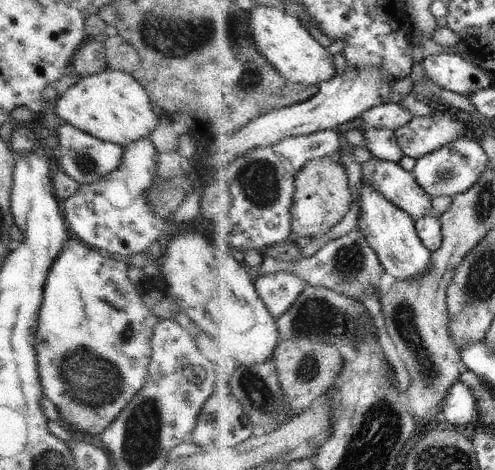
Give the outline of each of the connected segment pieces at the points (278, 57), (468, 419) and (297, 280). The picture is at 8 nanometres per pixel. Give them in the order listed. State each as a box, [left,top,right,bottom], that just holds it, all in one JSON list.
[[250,6,338,88],[444,382,478,428],[255,271,309,318]]

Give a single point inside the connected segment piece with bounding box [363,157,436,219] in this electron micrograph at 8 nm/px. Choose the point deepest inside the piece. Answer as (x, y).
(394, 181)

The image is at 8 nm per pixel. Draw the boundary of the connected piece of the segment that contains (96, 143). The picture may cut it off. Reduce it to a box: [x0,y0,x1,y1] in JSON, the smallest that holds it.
[53,123,125,184]

